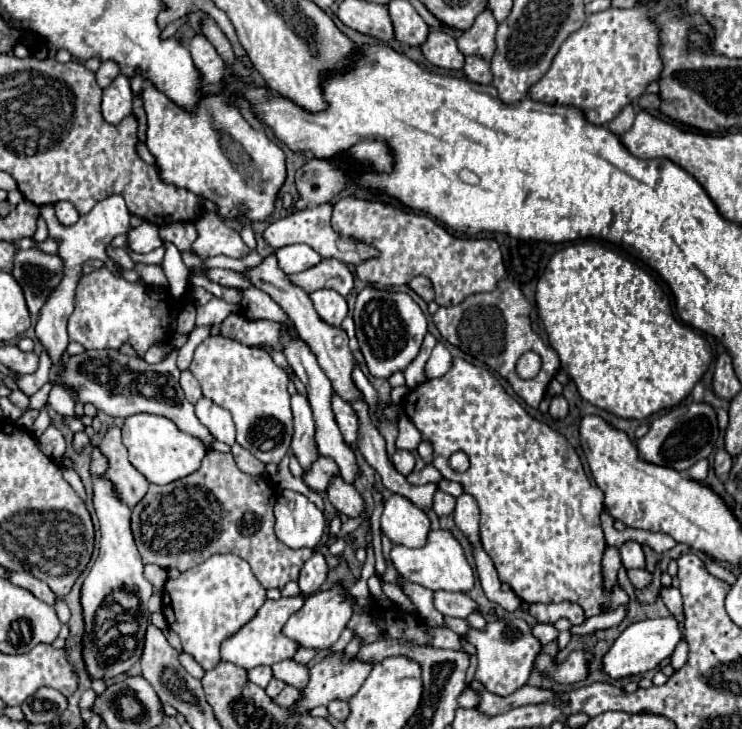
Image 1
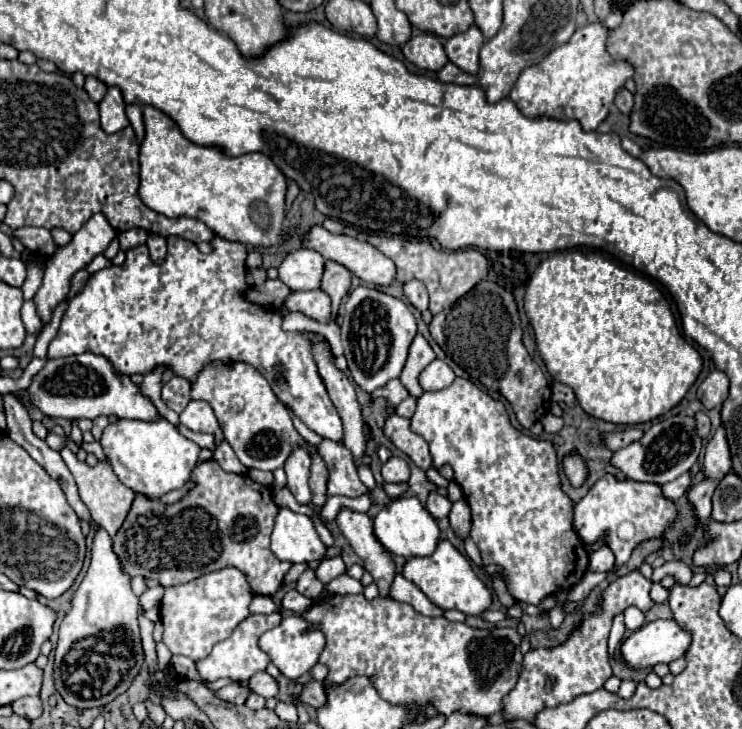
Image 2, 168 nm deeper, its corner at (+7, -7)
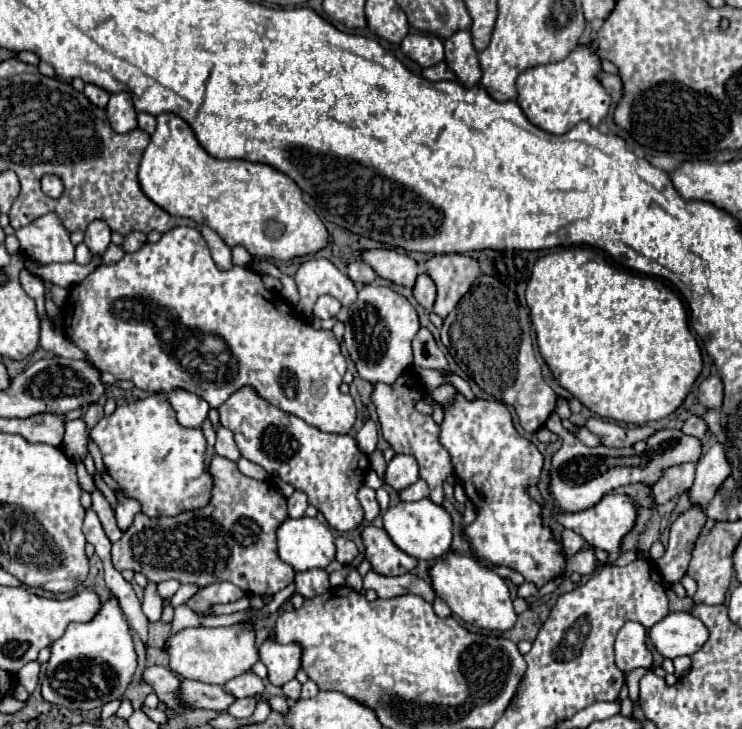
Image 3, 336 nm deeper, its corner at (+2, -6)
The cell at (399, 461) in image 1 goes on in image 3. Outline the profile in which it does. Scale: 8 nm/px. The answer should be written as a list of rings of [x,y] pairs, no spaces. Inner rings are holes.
[[[395,455],[385,471],[385,483],[395,491],[403,491],[419,479],[417,459],[413,455]]]

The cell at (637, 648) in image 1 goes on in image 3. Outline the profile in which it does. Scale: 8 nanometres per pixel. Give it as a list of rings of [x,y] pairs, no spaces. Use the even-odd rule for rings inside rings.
[[[681,611],[669,613],[665,619],[655,623],[649,629],[649,639],[663,657],[675,659],[679,655],[693,655],[699,651],[709,639],[709,631],[701,619]]]

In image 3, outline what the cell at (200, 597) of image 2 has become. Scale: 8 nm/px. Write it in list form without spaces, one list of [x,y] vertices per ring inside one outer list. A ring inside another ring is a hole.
[[[221,581],[221,583],[213,583],[213,585],[207,585],[203,587],[195,597],[191,597],[187,601],[187,605],[201,613],[201,615],[207,615],[207,609],[213,605],[213,603],[233,603],[241,597],[245,597],[247,593],[241,591],[235,583],[229,583],[229,581]]]

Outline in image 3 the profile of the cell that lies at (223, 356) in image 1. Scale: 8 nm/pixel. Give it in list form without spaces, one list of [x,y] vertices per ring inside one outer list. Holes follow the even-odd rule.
[[[243,387],[233,393],[217,411],[221,415],[221,425],[233,431],[241,455],[261,465],[269,475],[279,477],[297,491],[303,491],[307,501],[325,515],[333,529],[345,533],[363,523],[357,491],[361,489],[371,463],[369,457],[357,447],[351,433],[323,433],[295,415],[273,407],[251,387]]]

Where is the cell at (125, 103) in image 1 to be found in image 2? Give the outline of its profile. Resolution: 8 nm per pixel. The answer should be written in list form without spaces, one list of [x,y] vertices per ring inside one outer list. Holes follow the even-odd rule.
[[[116,86],[108,88],[106,96],[100,102],[100,118],[102,118],[102,130],[106,134],[114,134],[128,126],[128,118],[124,112],[124,98]]]

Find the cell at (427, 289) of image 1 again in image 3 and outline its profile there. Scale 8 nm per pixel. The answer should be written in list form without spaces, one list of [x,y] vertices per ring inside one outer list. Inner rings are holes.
[[[421,271],[419,277],[417,277],[417,283],[413,287],[413,297],[419,301],[419,305],[423,305],[427,311],[433,309],[433,303],[435,303],[435,283],[433,279]]]

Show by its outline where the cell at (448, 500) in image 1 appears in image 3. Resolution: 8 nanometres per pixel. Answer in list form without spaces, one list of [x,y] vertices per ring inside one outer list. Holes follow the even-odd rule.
[[[405,371],[405,375],[399,375],[393,385],[375,383],[371,401],[377,409],[377,417],[381,423],[383,439],[393,447],[395,453],[409,453],[417,459],[421,479],[427,481],[431,495],[429,499],[437,505],[443,503],[443,481],[453,473],[451,457],[445,451],[445,447],[439,443],[439,425],[429,415],[423,415],[415,409],[415,403],[421,401],[427,395],[421,381],[417,381],[417,375],[411,371]]]

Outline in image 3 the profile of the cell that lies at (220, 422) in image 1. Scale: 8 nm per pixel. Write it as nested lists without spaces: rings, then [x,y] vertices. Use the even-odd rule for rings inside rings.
[[[173,389],[167,393],[167,401],[175,411],[177,421],[183,427],[201,427],[203,419],[209,413],[209,405],[205,403],[205,399],[201,399],[199,395],[185,391],[185,389]]]

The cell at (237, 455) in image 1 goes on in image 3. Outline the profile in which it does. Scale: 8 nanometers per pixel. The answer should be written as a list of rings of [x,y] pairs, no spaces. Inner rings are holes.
[[[221,427],[217,429],[217,443],[215,443],[215,453],[221,455],[221,457],[227,457],[231,461],[237,461],[241,457],[237,445],[235,445],[235,439],[233,439],[233,433],[227,429],[227,427]]]

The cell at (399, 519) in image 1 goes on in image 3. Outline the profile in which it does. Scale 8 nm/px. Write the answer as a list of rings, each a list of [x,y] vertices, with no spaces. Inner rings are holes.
[[[421,499],[413,503],[401,501],[399,505],[391,507],[383,515],[383,527],[389,533],[391,541],[405,551],[407,555],[423,561],[435,561],[437,557],[445,555],[451,549],[453,541],[453,519],[443,505],[435,505],[431,499]]]

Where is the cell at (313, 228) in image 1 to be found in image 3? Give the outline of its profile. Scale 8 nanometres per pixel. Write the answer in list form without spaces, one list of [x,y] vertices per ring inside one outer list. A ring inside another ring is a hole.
[[[395,249],[363,251],[361,261],[371,265],[379,277],[409,289],[413,289],[419,275],[419,265],[411,257],[407,257],[405,253],[397,253]]]

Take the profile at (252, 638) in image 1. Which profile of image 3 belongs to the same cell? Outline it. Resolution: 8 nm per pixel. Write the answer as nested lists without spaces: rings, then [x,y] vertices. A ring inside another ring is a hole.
[[[231,625],[231,627],[197,627],[183,629],[169,639],[165,639],[163,651],[169,657],[169,669],[181,675],[183,679],[193,679],[209,685],[225,685],[229,679],[247,673],[257,661],[259,653],[255,647],[255,631],[249,625]]]

